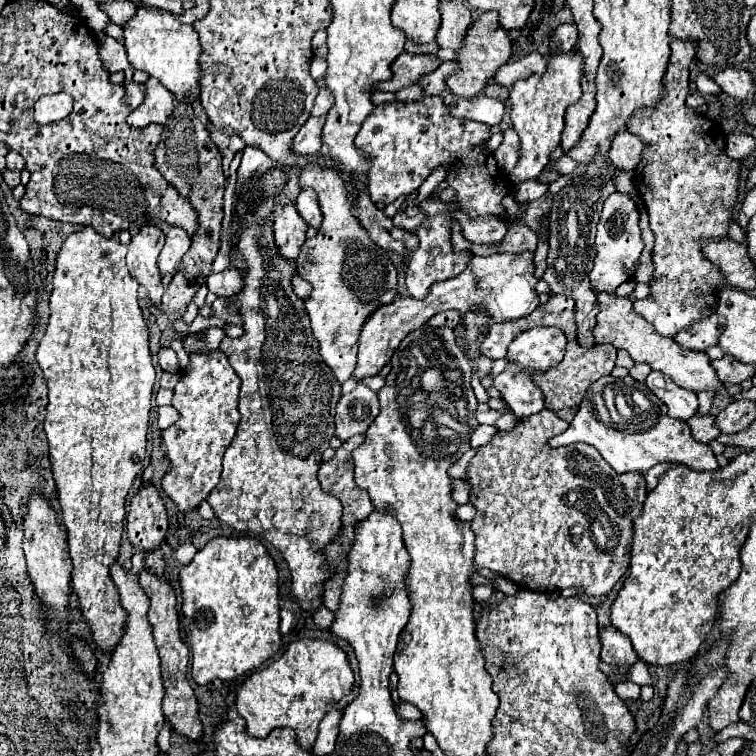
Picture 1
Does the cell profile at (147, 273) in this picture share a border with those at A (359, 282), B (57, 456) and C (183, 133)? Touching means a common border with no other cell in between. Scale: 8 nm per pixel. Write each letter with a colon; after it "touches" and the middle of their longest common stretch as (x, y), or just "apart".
A: apart
B: touches (128, 268)
C: touches (161, 297)

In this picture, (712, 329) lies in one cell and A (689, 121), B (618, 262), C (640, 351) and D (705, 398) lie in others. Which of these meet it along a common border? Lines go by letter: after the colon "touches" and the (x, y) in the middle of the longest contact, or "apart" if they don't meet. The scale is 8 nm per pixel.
A: touches (693, 323)
B: apart
C: touches (686, 348)
D: apart

